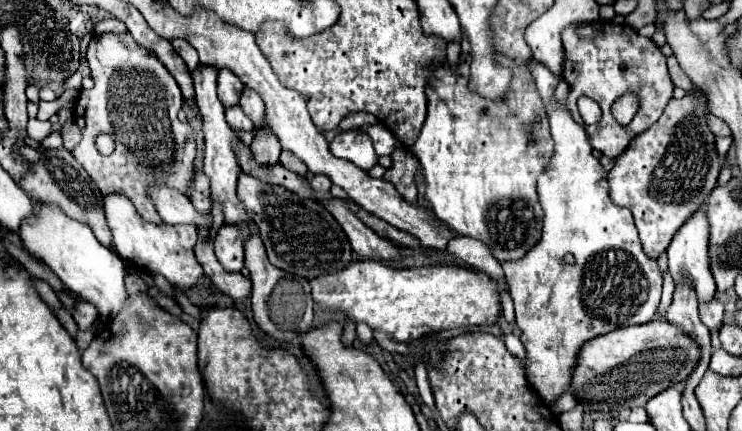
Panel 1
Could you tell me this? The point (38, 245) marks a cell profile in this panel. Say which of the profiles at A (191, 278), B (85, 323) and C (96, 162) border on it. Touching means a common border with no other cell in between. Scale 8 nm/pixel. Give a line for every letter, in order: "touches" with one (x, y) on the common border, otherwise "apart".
A: touches (121, 258)
B: touches (90, 304)
C: apart

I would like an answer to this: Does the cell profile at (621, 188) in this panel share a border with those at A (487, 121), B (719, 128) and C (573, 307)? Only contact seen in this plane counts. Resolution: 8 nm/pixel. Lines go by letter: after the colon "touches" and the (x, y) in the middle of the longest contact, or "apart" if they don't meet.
A: apart
B: touches (710, 128)
C: touches (632, 216)

